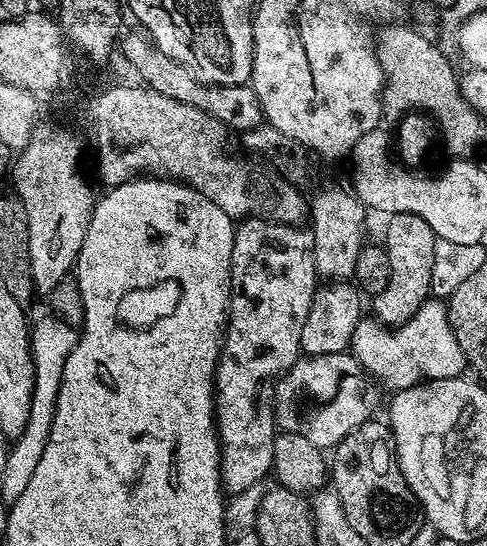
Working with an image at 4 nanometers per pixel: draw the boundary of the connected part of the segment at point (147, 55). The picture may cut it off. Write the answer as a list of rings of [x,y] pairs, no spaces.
[[[123,33],[120,38],[120,50],[126,57],[126,62],[139,74],[141,81],[147,87],[160,92],[169,98],[180,100],[189,106],[195,106],[212,115],[223,127],[231,126],[237,132],[245,132],[263,125],[262,105],[256,96],[253,86],[207,86],[204,82],[198,82],[194,74],[188,72],[172,56],[165,55],[149,37],[133,38],[132,35]]]

